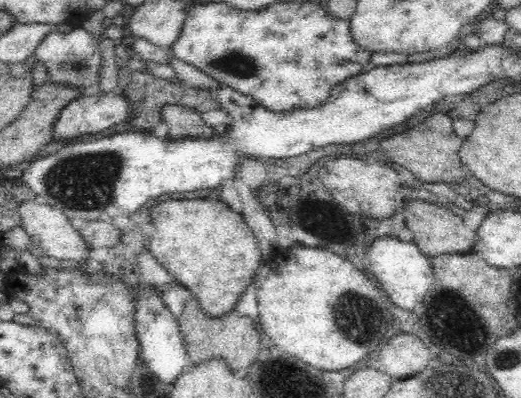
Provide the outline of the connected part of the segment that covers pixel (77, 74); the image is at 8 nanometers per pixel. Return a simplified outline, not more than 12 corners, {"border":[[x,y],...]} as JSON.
{"border":[[51,30],[33,53],[49,83],[99,84],[101,46],[88,30]]}

